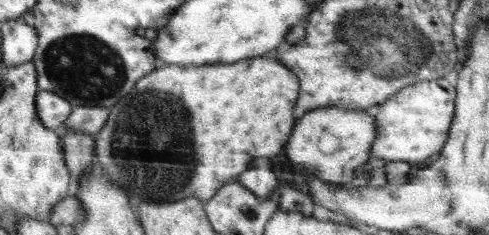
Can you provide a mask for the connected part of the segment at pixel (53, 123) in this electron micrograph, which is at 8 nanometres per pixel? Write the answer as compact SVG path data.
M39 90L36 101L39 117L50 130L60 130L73 105L51 91Z

